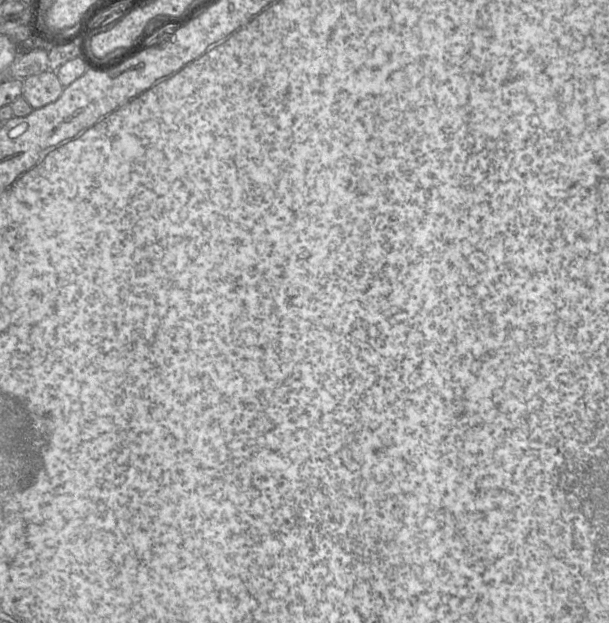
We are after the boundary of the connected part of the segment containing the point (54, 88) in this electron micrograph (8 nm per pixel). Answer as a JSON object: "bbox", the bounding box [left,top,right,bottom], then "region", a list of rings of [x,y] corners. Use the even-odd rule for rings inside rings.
{"bbox":[22,69,63,109],"region":[[[48,69],[23,80],[22,96],[37,109],[56,101],[63,89],[56,72]]]}

